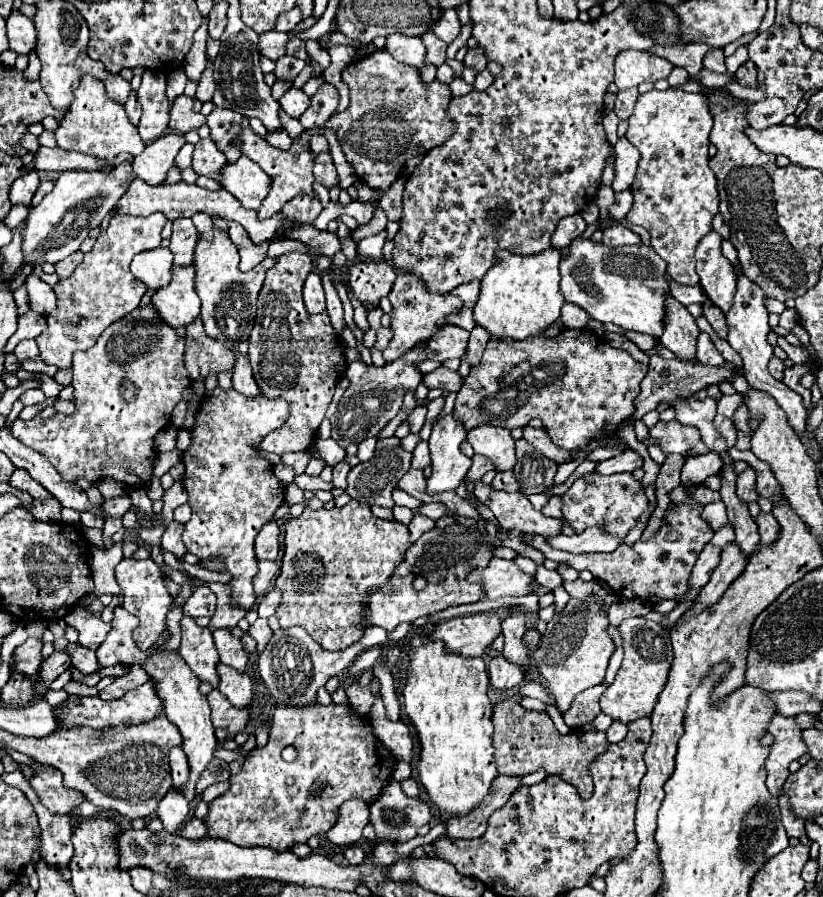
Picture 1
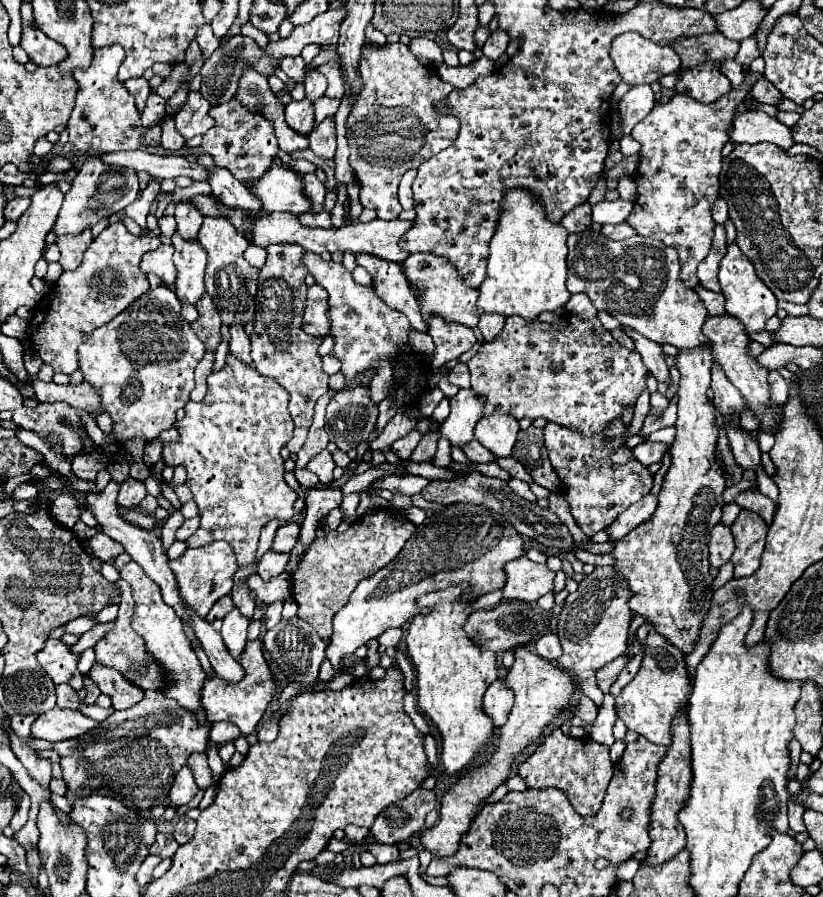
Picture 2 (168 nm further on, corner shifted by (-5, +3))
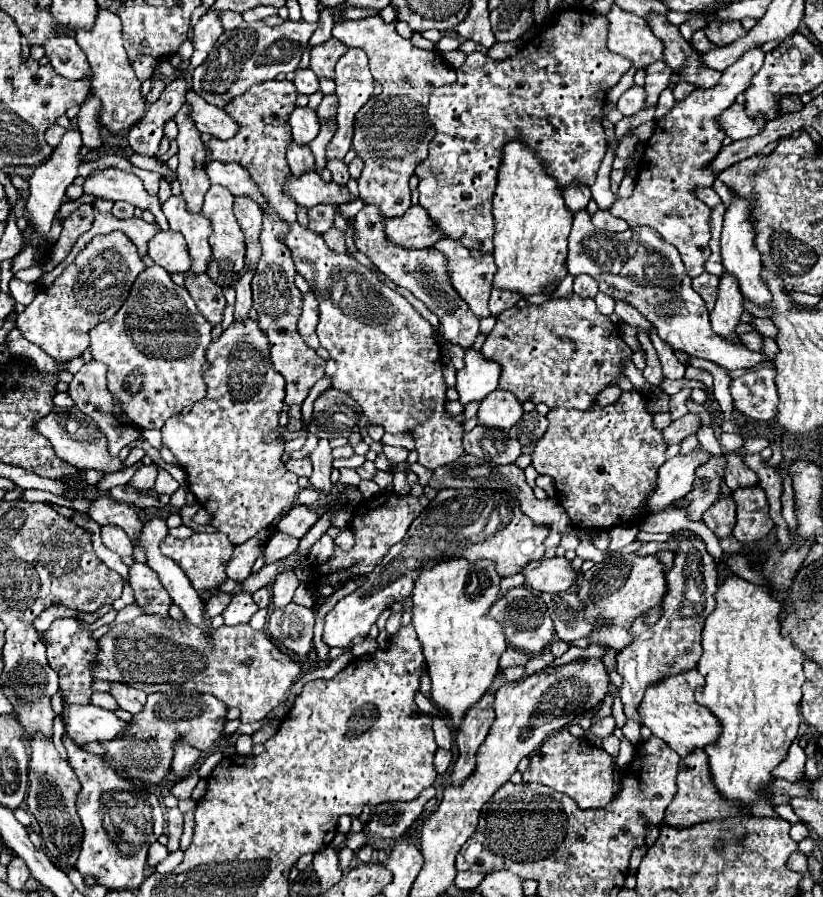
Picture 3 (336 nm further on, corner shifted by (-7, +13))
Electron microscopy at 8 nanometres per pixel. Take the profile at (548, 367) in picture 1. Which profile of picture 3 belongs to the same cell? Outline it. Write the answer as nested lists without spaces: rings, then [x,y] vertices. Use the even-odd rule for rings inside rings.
[[[572,293],[566,299],[526,309],[512,307],[500,313],[480,355],[502,367],[498,387],[512,391],[522,403],[544,403],[550,409],[556,409],[560,403],[568,409],[592,409],[600,391],[624,379],[622,365],[632,359],[632,349],[622,341],[620,329],[610,317],[596,309],[594,299],[582,299]],[[536,353],[542,359],[536,361]],[[532,363],[542,363],[544,367],[534,367]]]

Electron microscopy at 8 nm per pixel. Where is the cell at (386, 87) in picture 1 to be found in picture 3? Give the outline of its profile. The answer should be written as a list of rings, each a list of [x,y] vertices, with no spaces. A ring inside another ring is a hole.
[[[378,15],[334,25],[332,35],[342,35],[342,41],[350,47],[362,47],[368,53],[374,81],[382,85],[382,93],[372,97],[356,113],[354,121],[352,147],[364,161],[358,179],[360,199],[368,205],[376,205],[386,217],[404,215],[410,207],[408,179],[416,165],[426,159],[428,145],[436,133],[426,111],[428,97],[436,87],[454,83],[456,71],[446,65],[440,53],[414,47],[408,39],[396,33],[394,23],[384,23]]]

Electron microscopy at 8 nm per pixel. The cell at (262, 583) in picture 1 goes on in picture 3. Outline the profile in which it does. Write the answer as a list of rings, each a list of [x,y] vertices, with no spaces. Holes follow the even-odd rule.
[[[274,533],[272,539],[264,547],[264,559],[266,559],[266,563],[274,563],[278,559],[288,557],[296,549],[298,549],[298,539],[284,535],[284,533]]]

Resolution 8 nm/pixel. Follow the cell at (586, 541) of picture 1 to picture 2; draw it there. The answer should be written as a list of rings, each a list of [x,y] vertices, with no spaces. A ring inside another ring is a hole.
[[[648,493],[648,495],[642,497],[638,503],[630,505],[630,507],[606,529],[606,533],[610,535],[612,541],[618,541],[618,539],[626,537],[626,535],[628,535],[632,529],[636,529],[638,525],[650,521],[650,517],[652,517],[654,511],[656,511],[656,505],[658,505],[658,499],[656,499],[652,493]]]

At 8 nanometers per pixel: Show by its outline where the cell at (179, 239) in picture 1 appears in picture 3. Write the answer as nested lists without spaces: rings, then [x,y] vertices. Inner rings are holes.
[[[184,105],[176,113],[176,123],[178,123],[178,157],[180,165],[176,169],[178,181],[182,185],[182,197],[188,205],[188,211],[200,213],[202,211],[202,201],[206,195],[206,189],[210,187],[210,181],[206,173],[202,171],[202,165],[206,163],[206,147],[200,141],[200,133],[192,119],[188,117],[188,107]]]

